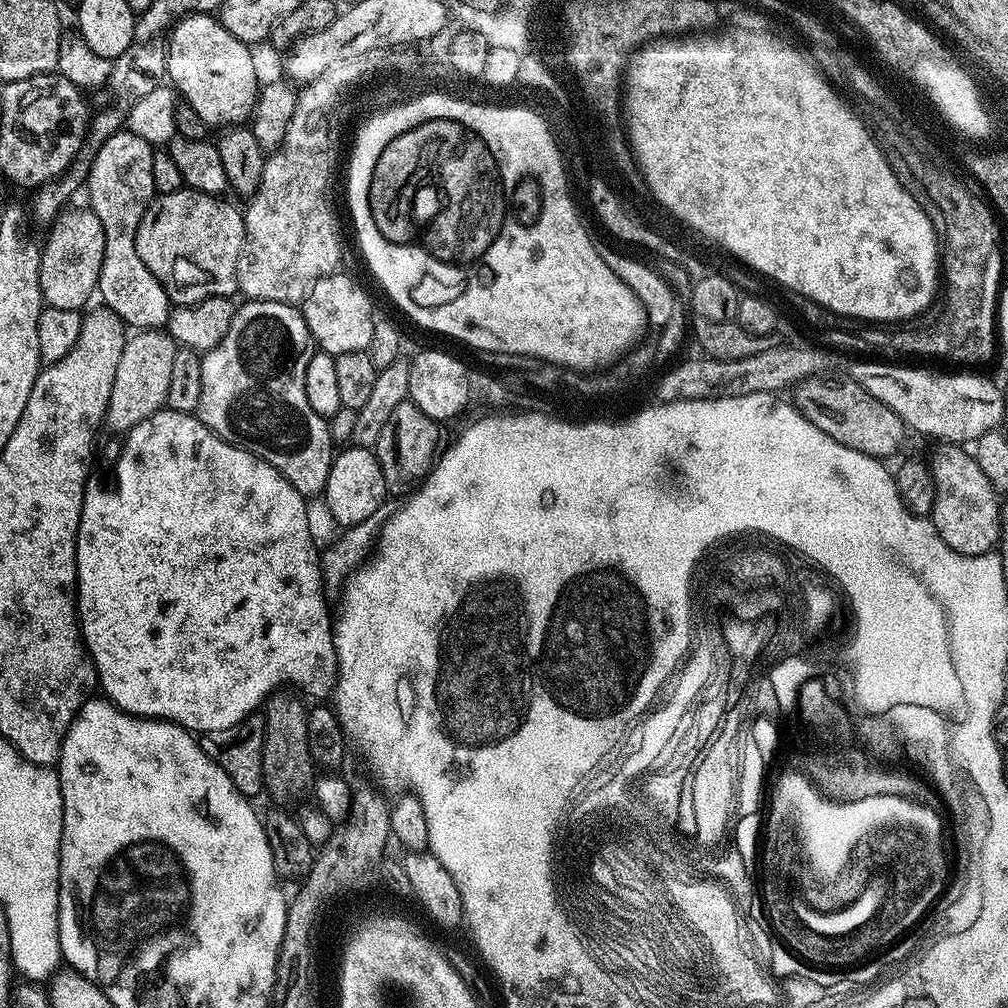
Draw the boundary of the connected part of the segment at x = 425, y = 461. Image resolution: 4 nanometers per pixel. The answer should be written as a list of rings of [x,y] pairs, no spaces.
[[[403,400],[394,410],[394,414],[390,414],[386,426],[382,426],[382,434],[378,434],[374,449],[382,466],[382,474],[386,478],[389,497],[402,495],[408,487],[411,489],[419,485],[427,477],[438,459],[438,449],[441,447],[440,428],[441,425],[437,421],[431,420],[426,414],[422,414],[422,410],[418,410],[413,400]]]

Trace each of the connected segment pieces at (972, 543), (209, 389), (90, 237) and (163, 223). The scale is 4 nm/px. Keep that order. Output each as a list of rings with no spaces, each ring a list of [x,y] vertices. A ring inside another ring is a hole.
[[[948,446],[932,465],[936,497],[930,519],[945,543],[962,555],[980,556],[991,553],[1000,542],[1000,502],[998,489],[982,474],[975,455],[963,452],[963,447]]]
[[[245,299],[243,303],[244,305],[241,303],[236,309],[234,318],[230,322],[230,330],[226,330],[226,338],[222,338],[222,342],[218,346],[214,346],[210,351],[203,353],[202,398],[198,409],[200,421],[210,431],[219,434],[221,438],[226,442],[230,442],[235,448],[244,448],[250,454],[270,462],[270,466],[274,466],[274,470],[281,472],[286,478],[286,482],[290,482],[290,486],[294,486],[294,490],[301,492],[305,498],[319,497],[328,481],[330,466],[334,459],[334,445],[332,443],[332,435],[328,429],[328,420],[323,416],[314,414],[314,409],[311,408],[310,402],[306,402],[306,366],[310,366],[310,358],[314,351],[314,341],[304,321],[303,311],[297,305],[283,304],[282,302]]]
[[[87,207],[76,208],[73,212],[68,211],[61,211],[60,215],[52,221],[47,229],[47,232],[49,231],[48,241],[43,241],[42,244],[40,253],[40,299],[49,308],[80,312],[89,303],[87,300],[91,296],[97,295],[102,258],[106,250],[106,238],[102,230],[102,222],[98,222],[98,218]]]
[[[185,186],[177,192],[159,193],[149,202],[146,214],[142,214],[136,235],[138,258],[142,258],[146,270],[158,278],[173,305],[197,304],[211,296],[232,298],[237,295],[236,271],[244,249],[244,214],[239,207],[236,209],[226,201]]]

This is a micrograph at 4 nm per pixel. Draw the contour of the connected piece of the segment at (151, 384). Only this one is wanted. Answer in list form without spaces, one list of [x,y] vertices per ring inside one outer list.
[[[140,330],[129,335],[124,342],[122,359],[114,374],[114,386],[110,389],[110,402],[106,406],[104,424],[119,434],[126,434],[138,422],[150,418],[168,403],[170,370],[174,367],[177,345],[164,330]]]

